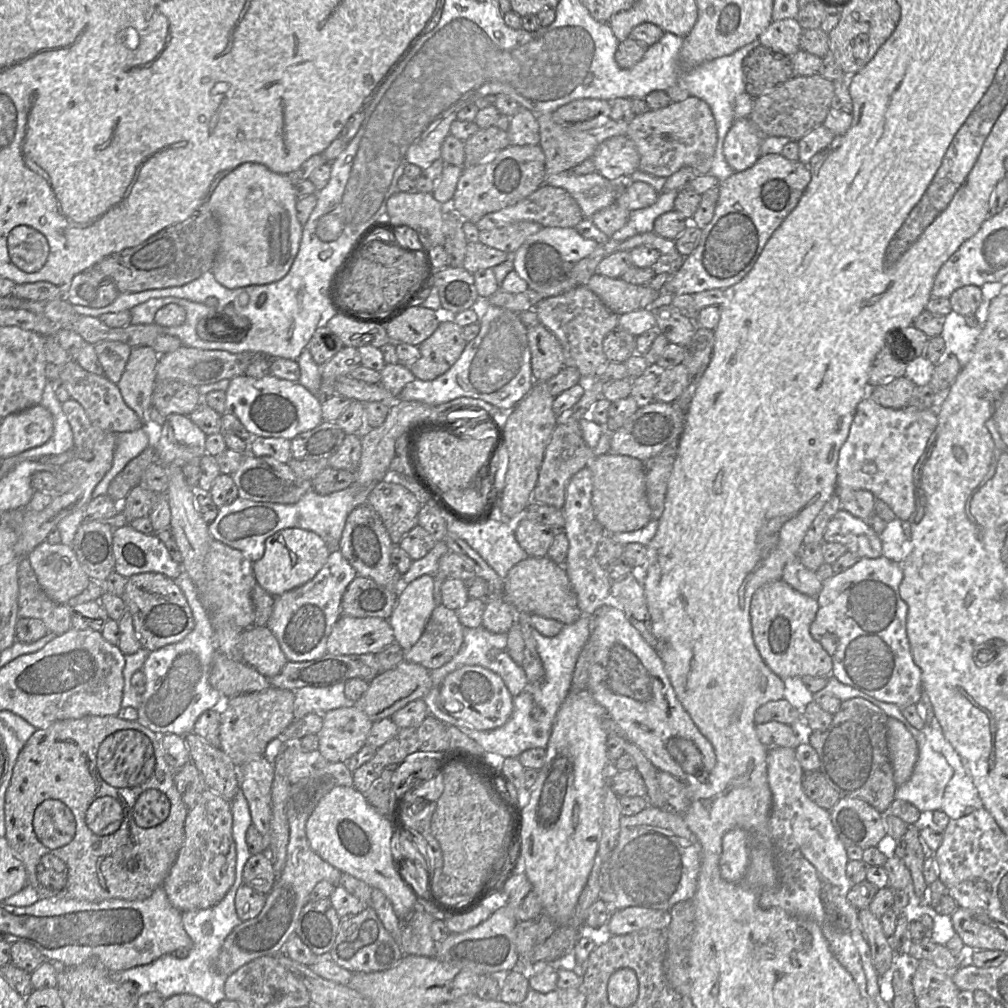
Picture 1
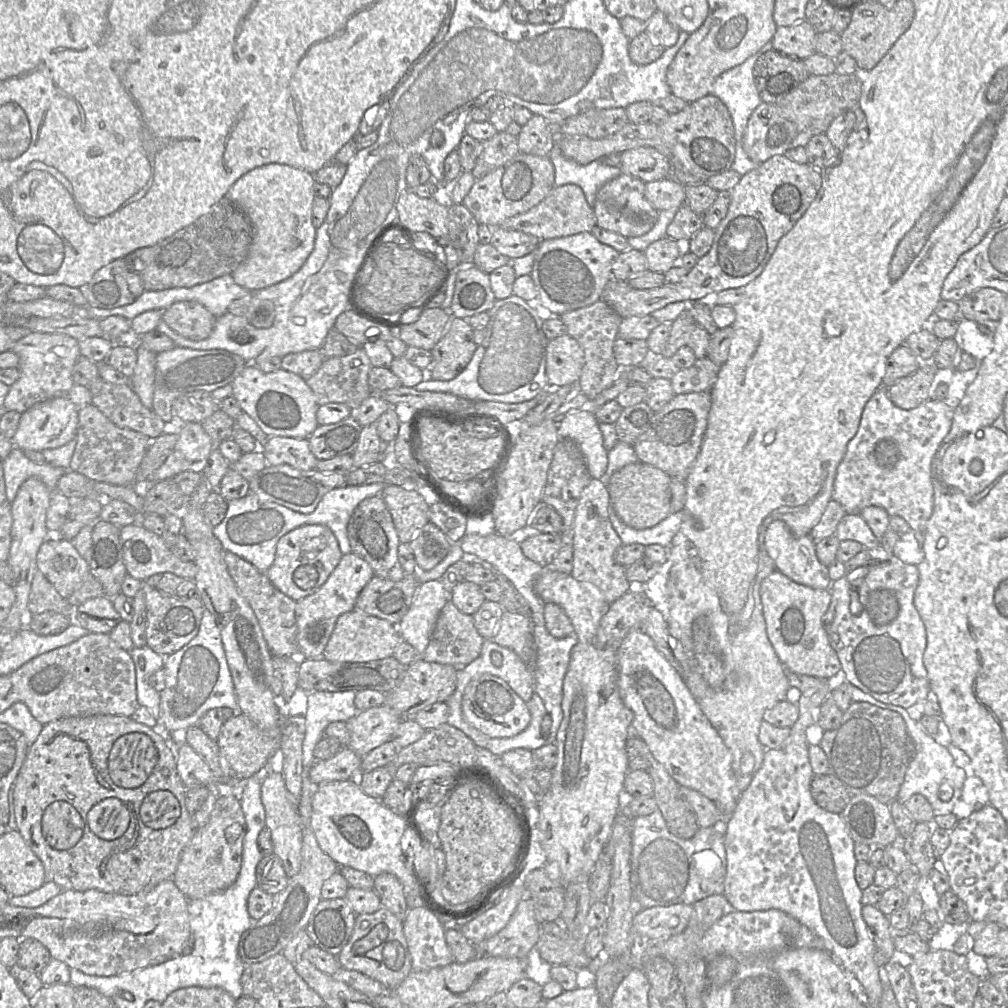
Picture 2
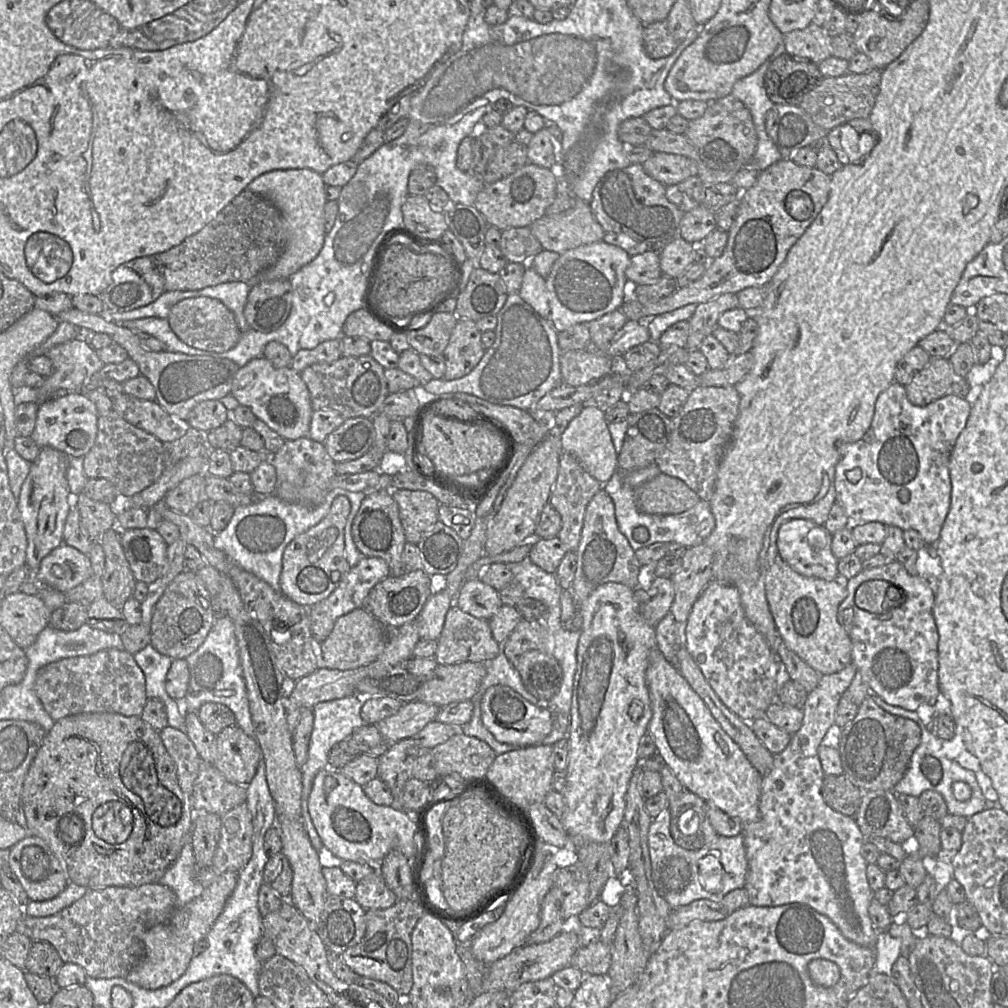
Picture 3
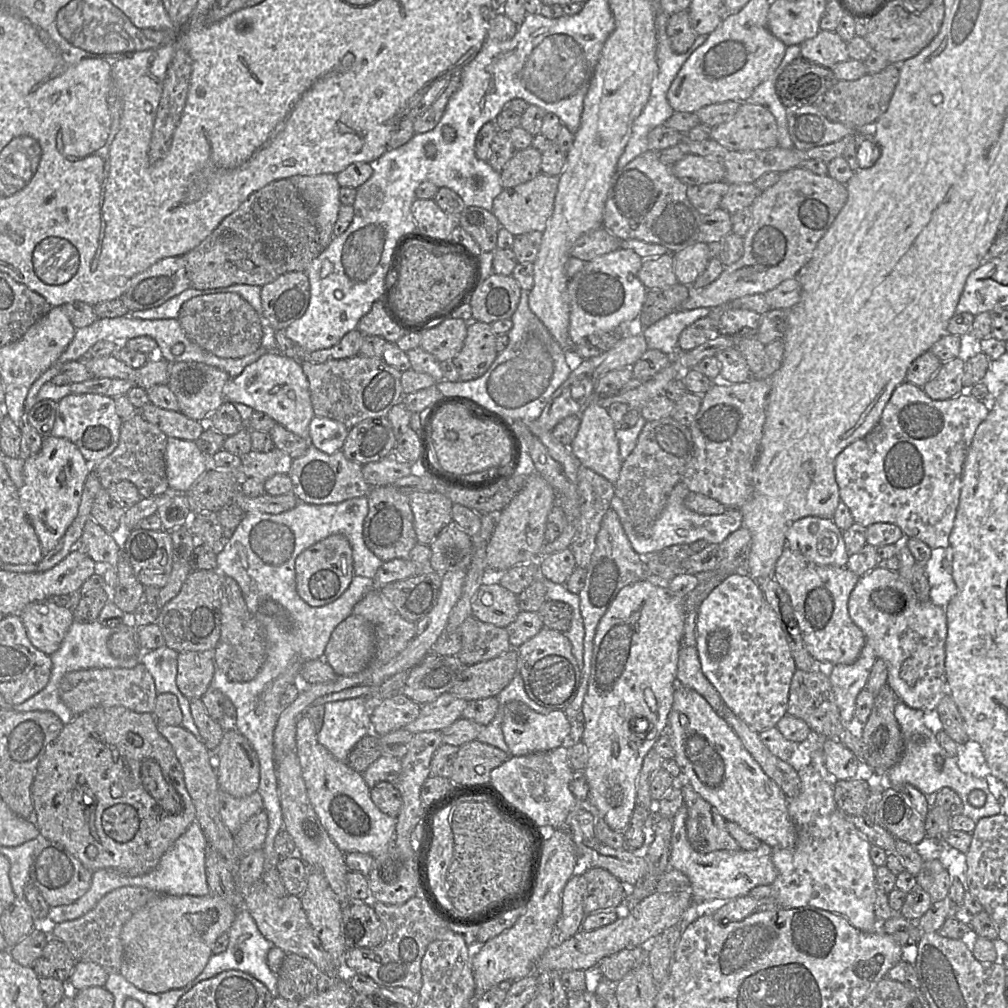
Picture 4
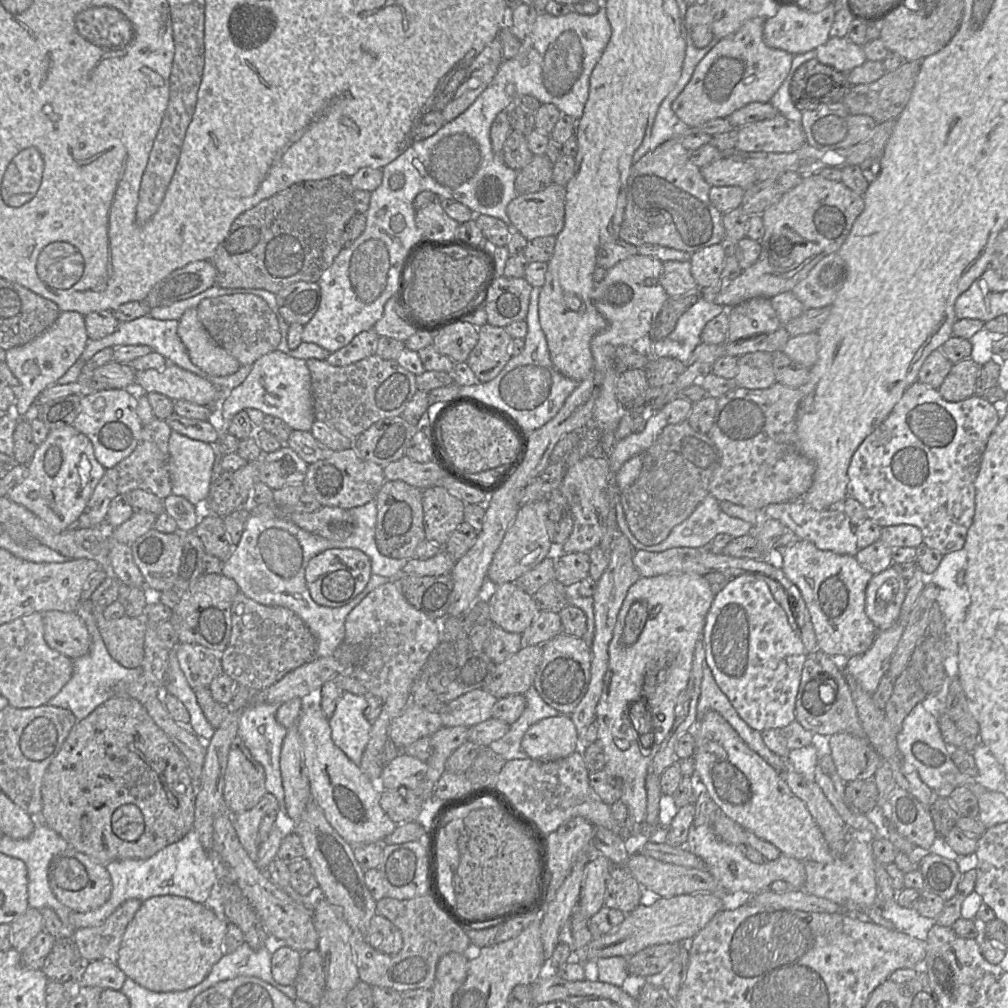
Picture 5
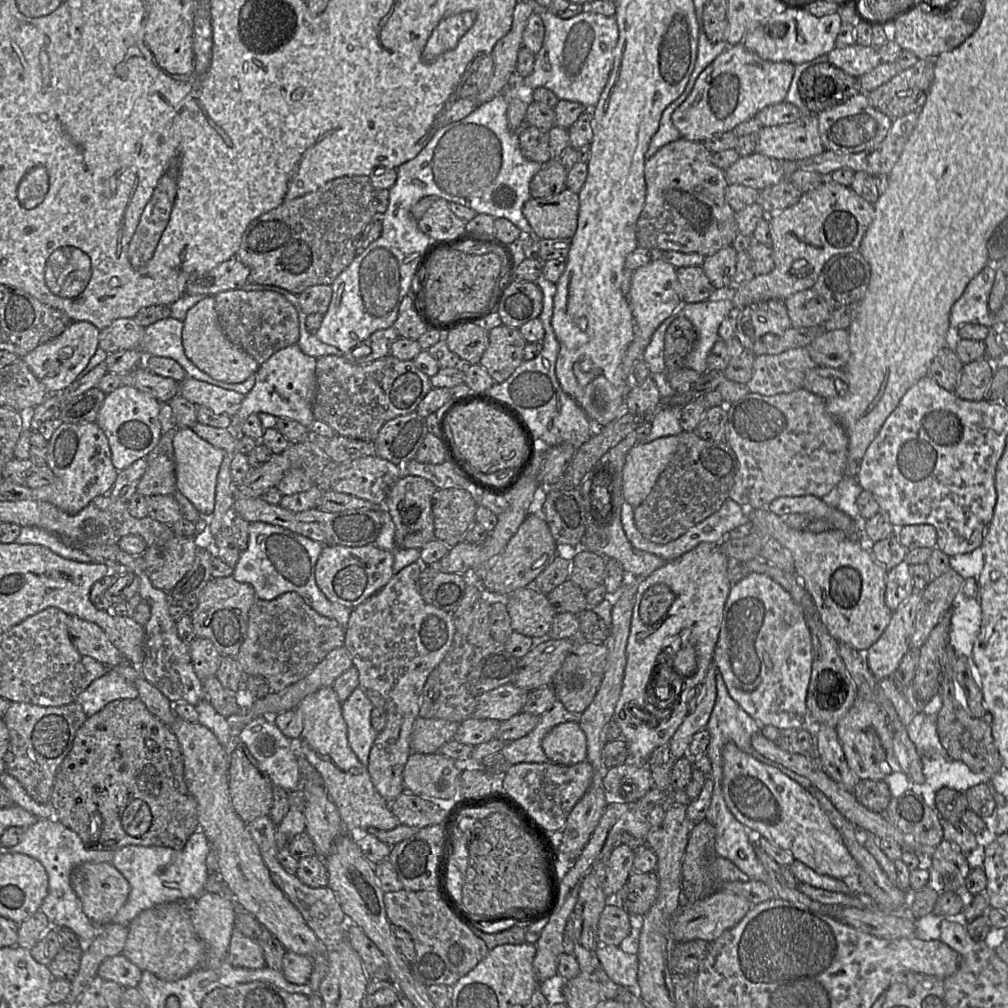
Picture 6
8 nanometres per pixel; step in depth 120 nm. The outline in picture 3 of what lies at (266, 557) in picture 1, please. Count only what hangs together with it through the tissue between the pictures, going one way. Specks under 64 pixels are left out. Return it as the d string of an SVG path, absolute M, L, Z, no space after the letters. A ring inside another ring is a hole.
M337 497L329 513L315 526L296 536L286 547L280 574L281 592L292 601L311 607L326 599L345 578L350 566L345 557L344 528L351 504L347 497Z

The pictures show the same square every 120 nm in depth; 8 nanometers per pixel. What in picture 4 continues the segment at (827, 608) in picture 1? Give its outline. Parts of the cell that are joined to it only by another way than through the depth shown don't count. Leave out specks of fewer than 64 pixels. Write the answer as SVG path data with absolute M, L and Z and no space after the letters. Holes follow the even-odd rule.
M876 566L871 569L864 575L860 576L855 587L853 588L849 600L848 600L848 612L853 620L853 622L863 631L866 637L866 644L870 645L874 650L875 656L877 659L882 659L887 666L888 676L887 676L887 685L890 686L894 692L897 694L899 700L905 703L907 706L914 709L926 709L927 705L938 700L940 702L943 694L948 694L946 692L946 673L945 673L945 643L947 637L947 620L945 615L945 609L934 605L934 603L930 601L921 601L916 592L913 589L912 581L908 583L904 581L904 579L900 576L898 571L892 571L888 568L882 568L880 566Z

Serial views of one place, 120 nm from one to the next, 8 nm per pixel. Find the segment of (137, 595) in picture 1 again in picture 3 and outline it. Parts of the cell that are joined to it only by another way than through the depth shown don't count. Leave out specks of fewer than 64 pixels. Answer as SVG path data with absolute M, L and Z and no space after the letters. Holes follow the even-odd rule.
M184 570L167 586L156 603L150 624L150 645L172 659L186 659L205 641L217 614L213 598L196 572Z

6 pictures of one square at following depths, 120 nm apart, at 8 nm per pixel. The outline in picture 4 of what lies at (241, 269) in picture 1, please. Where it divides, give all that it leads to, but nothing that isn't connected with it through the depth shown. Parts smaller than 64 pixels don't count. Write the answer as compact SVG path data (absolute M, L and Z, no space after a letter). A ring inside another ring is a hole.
M295 175L289 180L298 189L303 201L315 218L320 245L323 249L327 248L333 238L332 229L341 206L339 201L340 186L336 175Z

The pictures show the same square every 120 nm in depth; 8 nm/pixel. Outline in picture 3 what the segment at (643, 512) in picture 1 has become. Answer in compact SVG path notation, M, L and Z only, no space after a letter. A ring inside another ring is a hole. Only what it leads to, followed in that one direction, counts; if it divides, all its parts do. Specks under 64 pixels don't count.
M662 472L634 489L637 506L646 514L679 514L701 500L682 480Z

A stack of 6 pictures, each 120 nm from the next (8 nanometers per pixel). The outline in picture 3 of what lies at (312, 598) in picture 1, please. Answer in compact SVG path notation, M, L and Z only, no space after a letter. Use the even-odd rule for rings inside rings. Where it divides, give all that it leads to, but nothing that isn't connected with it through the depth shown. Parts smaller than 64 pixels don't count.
M364 556L357 565L351 567L338 587L326 599L308 607L310 630L314 642L321 644L328 637L339 617L357 608L364 608L364 601L370 590L388 576L390 576L389 567L381 558Z

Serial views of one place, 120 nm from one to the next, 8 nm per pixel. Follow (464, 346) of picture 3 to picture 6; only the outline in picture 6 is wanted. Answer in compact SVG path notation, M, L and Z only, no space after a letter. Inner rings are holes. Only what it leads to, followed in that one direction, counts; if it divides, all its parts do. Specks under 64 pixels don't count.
M501 325L488 331L489 344L483 353L479 364L482 365L495 383L504 382L524 361L523 351L527 341L518 328Z

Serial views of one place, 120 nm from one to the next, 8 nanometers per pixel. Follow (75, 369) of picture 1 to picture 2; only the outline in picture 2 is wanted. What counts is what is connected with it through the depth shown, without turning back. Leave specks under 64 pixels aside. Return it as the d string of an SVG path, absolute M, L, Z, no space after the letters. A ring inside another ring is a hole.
M103 379L96 380L89 388L92 395L92 405L100 410L100 412L113 424L120 428L127 428L142 433L150 439L158 438L165 433L177 433L178 423L174 418L173 421L165 423L151 408L145 407L140 401L137 394L132 390L130 385L112 384Z

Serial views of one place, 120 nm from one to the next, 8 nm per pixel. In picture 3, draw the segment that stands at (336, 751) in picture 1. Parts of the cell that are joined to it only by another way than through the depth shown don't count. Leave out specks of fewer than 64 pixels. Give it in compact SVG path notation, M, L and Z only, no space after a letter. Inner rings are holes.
M420 701L403 703L398 712L376 724L379 732L389 741L415 736L425 725L435 721L440 707Z

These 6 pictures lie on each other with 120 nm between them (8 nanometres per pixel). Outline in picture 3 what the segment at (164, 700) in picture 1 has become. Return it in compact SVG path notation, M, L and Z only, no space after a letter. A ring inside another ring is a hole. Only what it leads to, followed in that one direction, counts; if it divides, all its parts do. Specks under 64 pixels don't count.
M218 615L203 644L186 658L190 680L186 695L176 700L184 713L197 712L207 702L224 704L235 715L235 725L248 736L255 737L249 700L240 665L234 625L226 615Z

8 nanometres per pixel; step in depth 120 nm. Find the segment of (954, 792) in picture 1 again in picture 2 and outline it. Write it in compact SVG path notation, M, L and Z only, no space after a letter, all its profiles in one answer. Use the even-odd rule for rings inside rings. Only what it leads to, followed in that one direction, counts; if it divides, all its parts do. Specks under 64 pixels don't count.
M964 767L963 770L966 772L966 779L962 794L952 810L952 814L958 820L968 817L972 812L989 804L988 790L982 780L979 777L973 777L969 768Z

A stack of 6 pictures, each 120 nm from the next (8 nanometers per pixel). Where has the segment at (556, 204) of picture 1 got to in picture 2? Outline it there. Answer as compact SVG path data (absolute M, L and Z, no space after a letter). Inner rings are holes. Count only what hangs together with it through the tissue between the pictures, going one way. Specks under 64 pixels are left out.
M577 185L555 186L538 205L525 213L506 219L501 228L531 234L540 241L570 236L581 232L591 232L596 226L593 209L587 203L584 193Z

